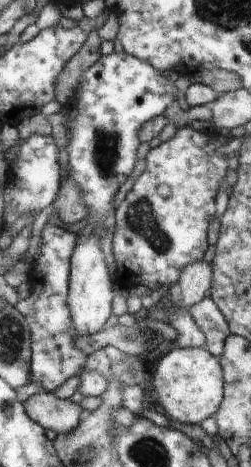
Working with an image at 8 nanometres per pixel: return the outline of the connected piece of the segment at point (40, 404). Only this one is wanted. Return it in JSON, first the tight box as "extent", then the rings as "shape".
{"extent":[23,391,82,433],"shape":[[[40,391],[23,402],[32,420],[55,433],[71,433],[81,423],[82,409],[70,399]]]}

